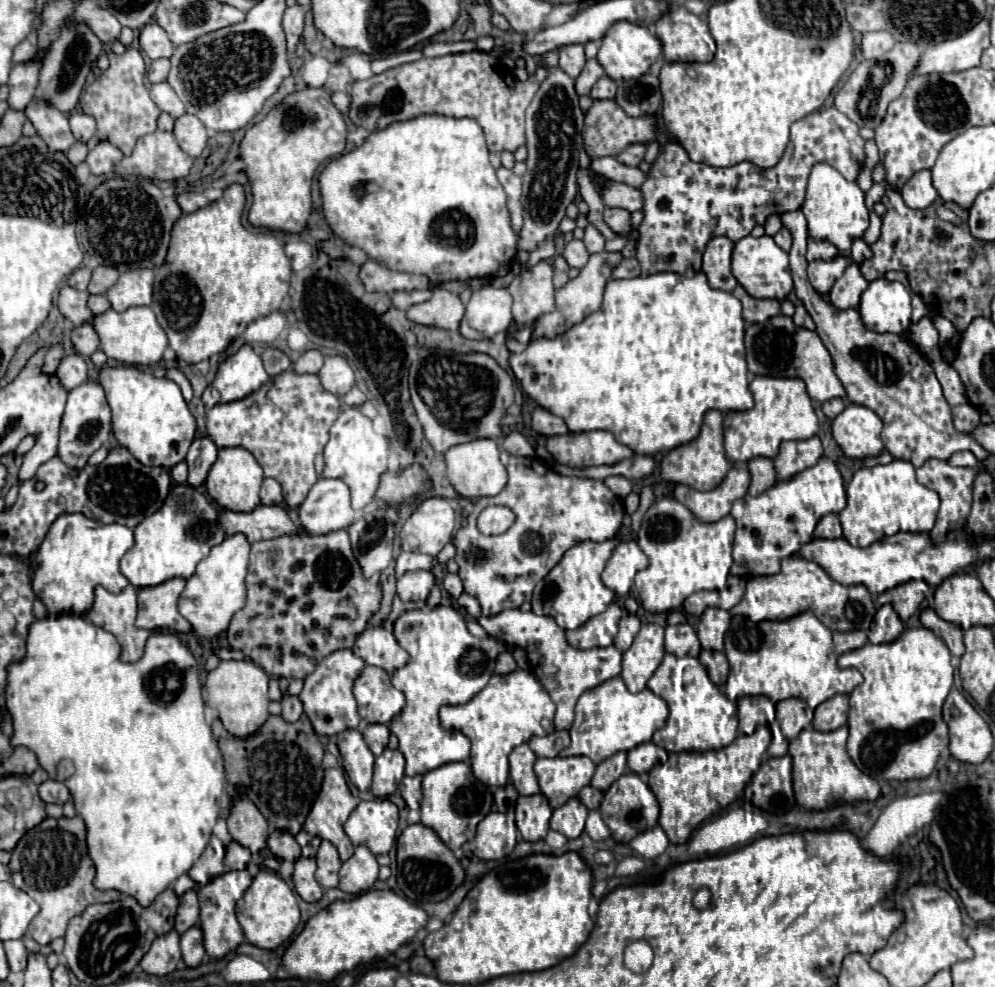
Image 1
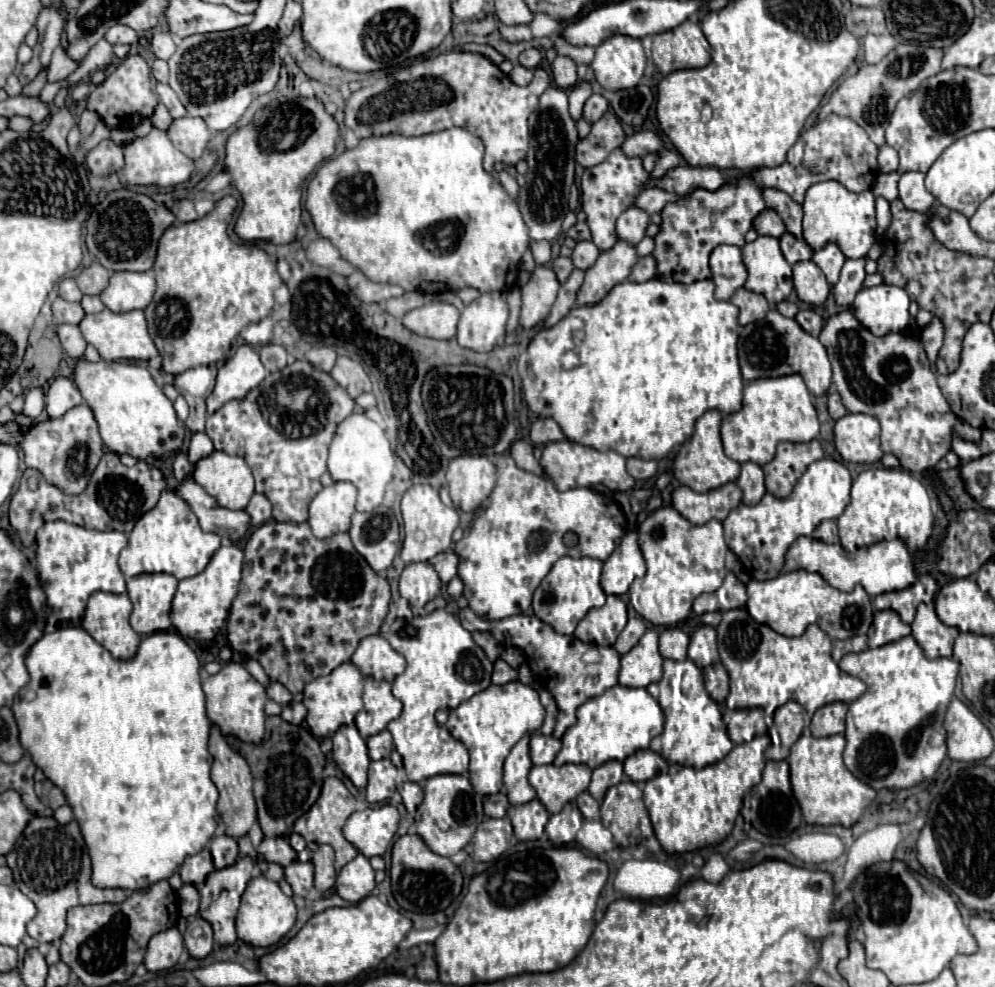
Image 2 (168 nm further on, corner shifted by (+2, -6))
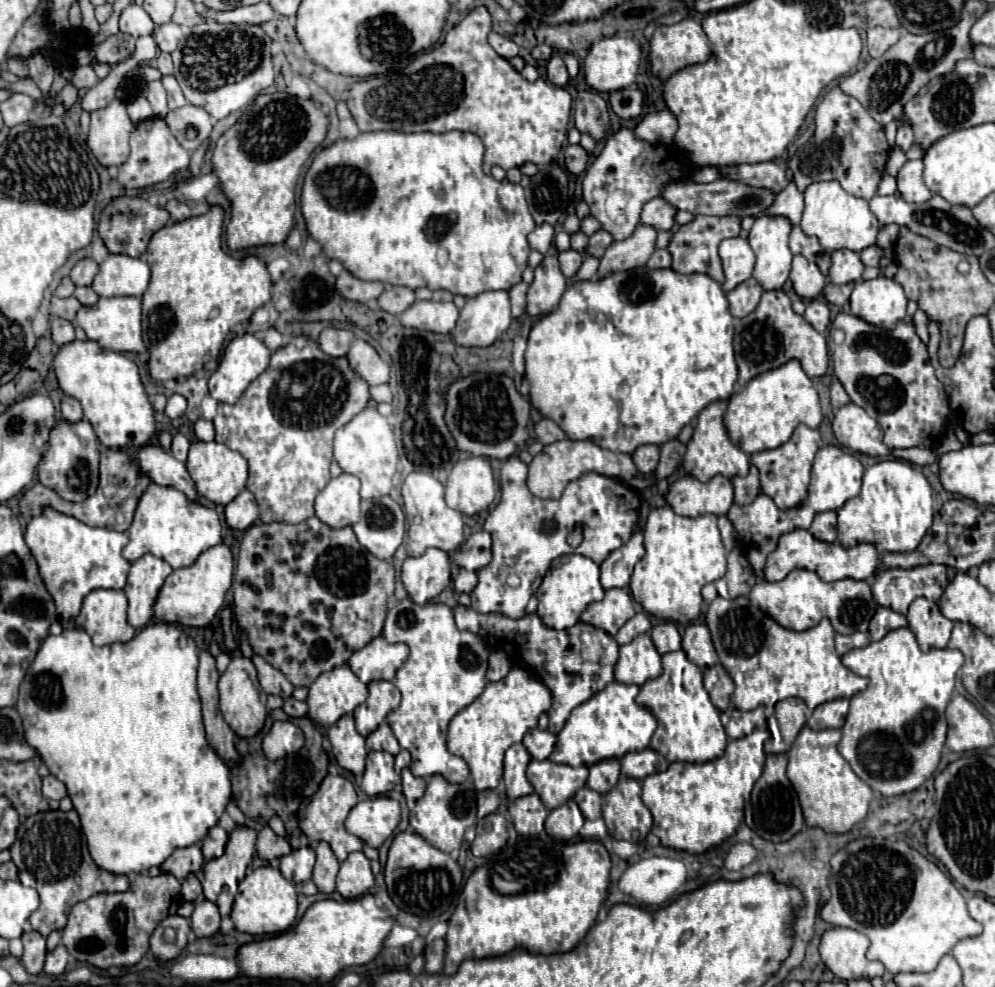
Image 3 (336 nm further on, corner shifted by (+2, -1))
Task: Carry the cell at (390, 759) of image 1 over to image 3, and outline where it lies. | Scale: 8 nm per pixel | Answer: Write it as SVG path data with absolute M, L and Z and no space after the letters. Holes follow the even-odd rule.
M370 751L366 759L366 771L362 781L362 791L370 797L384 795L400 783L398 773L394 771L394 757L382 751Z

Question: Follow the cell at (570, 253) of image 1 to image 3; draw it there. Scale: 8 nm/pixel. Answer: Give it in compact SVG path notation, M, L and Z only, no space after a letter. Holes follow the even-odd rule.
M604 229L596 231L596 233L590 237L590 241L588 241L588 247L586 247L584 257L598 257L598 259L600 259L600 257L604 255L604 251L608 249L610 243L612 243L610 233L606 233Z

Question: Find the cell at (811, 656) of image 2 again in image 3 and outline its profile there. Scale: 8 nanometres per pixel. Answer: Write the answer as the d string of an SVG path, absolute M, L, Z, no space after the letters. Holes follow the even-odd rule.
M716 597L708 605L706 625L712 633L712 641L714 641L718 657L720 657L720 663L724 665L724 669L730 673L730 677L734 681L732 703L740 711L750 711L750 709L756 709L758 705L774 707L778 701L788 699L788 697L804 699L804 703L810 709L814 709L832 699L840 699L840 697L850 699L852 695L864 691L868 685L868 681L864 677L852 673L850 669L846 669L842 665L840 657L834 651L834 629L828 619L822 619L816 627L798 633L798 631L784 629L772 617L762 615L762 611L756 609L746 597L738 597L732 601Z

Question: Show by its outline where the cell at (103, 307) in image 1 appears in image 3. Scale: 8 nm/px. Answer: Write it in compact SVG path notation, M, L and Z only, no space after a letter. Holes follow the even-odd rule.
M76 287L74 297L76 297L82 305L96 305L96 301L98 301L98 295L94 293L92 287Z

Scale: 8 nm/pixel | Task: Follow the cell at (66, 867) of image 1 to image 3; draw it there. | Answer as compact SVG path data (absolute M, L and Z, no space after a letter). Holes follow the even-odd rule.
M44 811L28 817L20 829L14 845L10 847L14 865L18 867L18 879L22 885L34 887L40 895L40 907L30 915L30 925L42 937L52 931L64 929L72 905L86 901L98 893L120 893L128 889L128 879L114 877L112 873L100 871L90 857L84 831L76 811Z

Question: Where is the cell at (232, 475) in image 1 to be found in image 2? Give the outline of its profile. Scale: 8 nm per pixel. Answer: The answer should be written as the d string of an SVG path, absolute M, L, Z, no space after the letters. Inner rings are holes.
M212 452L194 464L192 478L222 508L244 510L254 494L254 478L246 462L226 452Z

